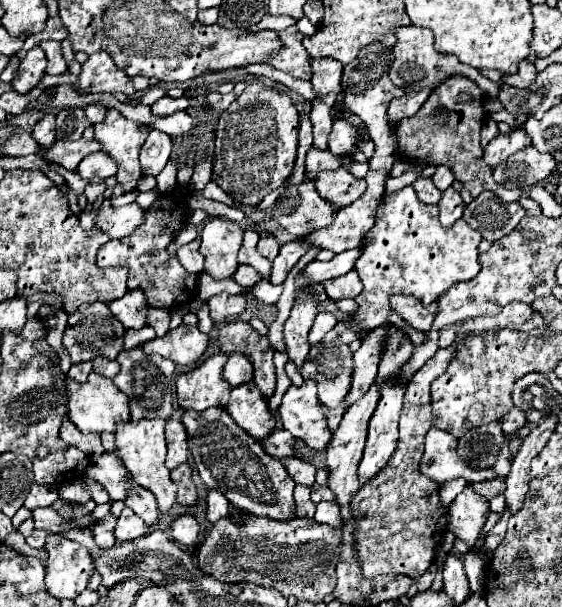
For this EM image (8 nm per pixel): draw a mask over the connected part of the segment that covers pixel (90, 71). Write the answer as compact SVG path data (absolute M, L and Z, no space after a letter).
M94 53L90 59L82 65L80 73L80 89L84 93L114 93L122 91L124 95L134 95L136 89L132 85L132 79L116 67L114 59L108 53Z

